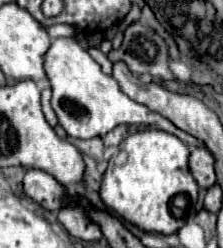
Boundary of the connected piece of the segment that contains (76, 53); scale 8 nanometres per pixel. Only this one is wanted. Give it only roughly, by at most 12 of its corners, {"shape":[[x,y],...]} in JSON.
{"shape":[[73,37],[45,53],[51,107],[69,137],[159,125],[195,137],[129,99]]}

